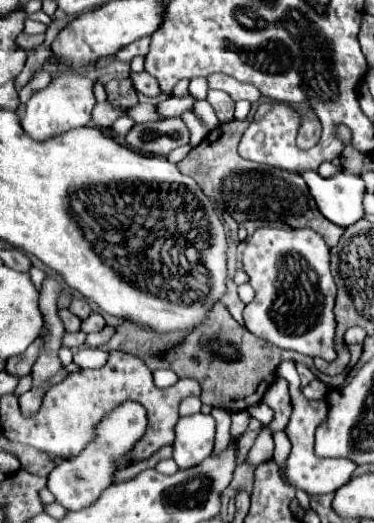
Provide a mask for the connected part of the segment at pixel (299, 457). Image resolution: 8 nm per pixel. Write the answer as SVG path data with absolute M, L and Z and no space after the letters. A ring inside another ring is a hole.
M282 362L278 366L276 374L288 380L292 408L294 408L290 422L288 422L288 438L292 442L292 450L290 450L290 456L286 460L286 466L284 466L284 476L288 478L288 482L294 488L300 488L312 496L320 496L320 494L328 494L328 492L338 490L342 484L346 484L352 478L356 464L350 460L344 460L344 458L318 458L314 454L314 432L326 416L326 402L324 400L312 402L312 400L304 398L304 394L300 392L300 378L298 378L298 372L294 368L294 362Z

